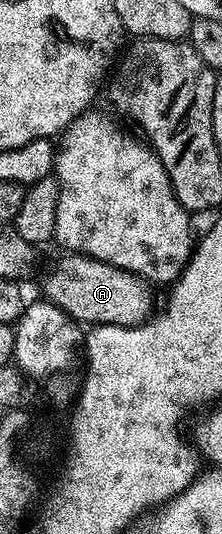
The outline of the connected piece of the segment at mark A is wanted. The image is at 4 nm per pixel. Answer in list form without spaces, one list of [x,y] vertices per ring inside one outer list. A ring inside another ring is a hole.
[[[69,253],[50,271],[45,281],[44,296],[68,317],[86,326],[122,325],[133,329],[154,316],[153,289],[154,286],[145,278],[123,267],[84,257],[82,253]]]

